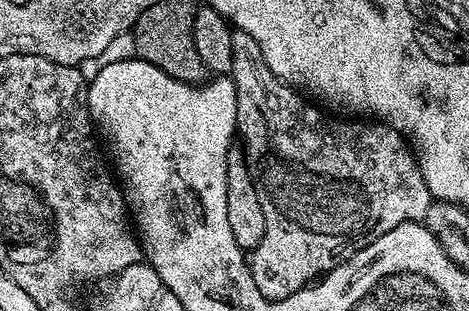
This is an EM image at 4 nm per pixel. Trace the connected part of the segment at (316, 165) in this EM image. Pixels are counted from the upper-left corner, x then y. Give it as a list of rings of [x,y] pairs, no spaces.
[[[235,29],[232,30],[231,36],[233,37],[233,65],[229,77],[235,82],[237,89],[237,135],[240,140],[243,138],[241,146],[247,157],[247,168],[251,171],[253,181],[257,185],[257,197],[261,201],[261,209],[265,209],[267,222],[265,237],[261,237],[261,245],[255,247],[249,259],[253,281],[257,281],[260,285],[272,283],[275,287],[288,286],[287,288],[291,289],[306,287],[316,282],[324,273],[341,266],[346,259],[352,259],[357,251],[377,241],[377,237],[389,233],[389,229],[397,229],[397,225],[402,223],[422,221],[433,200],[429,193],[429,185],[425,185],[425,177],[421,177],[419,160],[416,159],[415,152],[411,150],[402,133],[378,121],[344,121],[334,114],[324,113],[314,102],[308,101],[294,87],[290,87],[275,76],[273,69],[265,65],[265,57],[261,57],[261,48],[258,47],[257,41],[253,41],[253,37],[249,37],[249,33]]]

